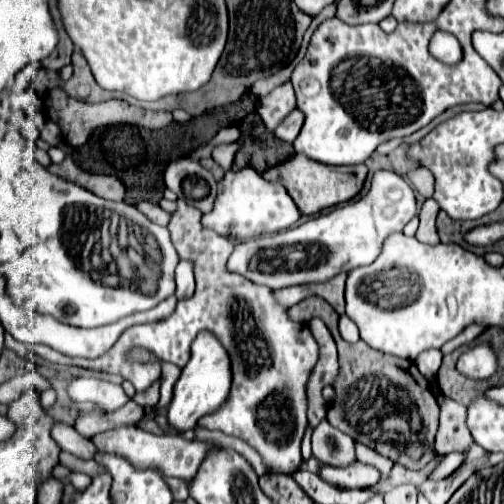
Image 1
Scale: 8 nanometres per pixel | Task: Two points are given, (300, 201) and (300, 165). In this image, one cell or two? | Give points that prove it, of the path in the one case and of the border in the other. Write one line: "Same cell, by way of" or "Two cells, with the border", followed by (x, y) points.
Same cell, by way of (304, 199)

